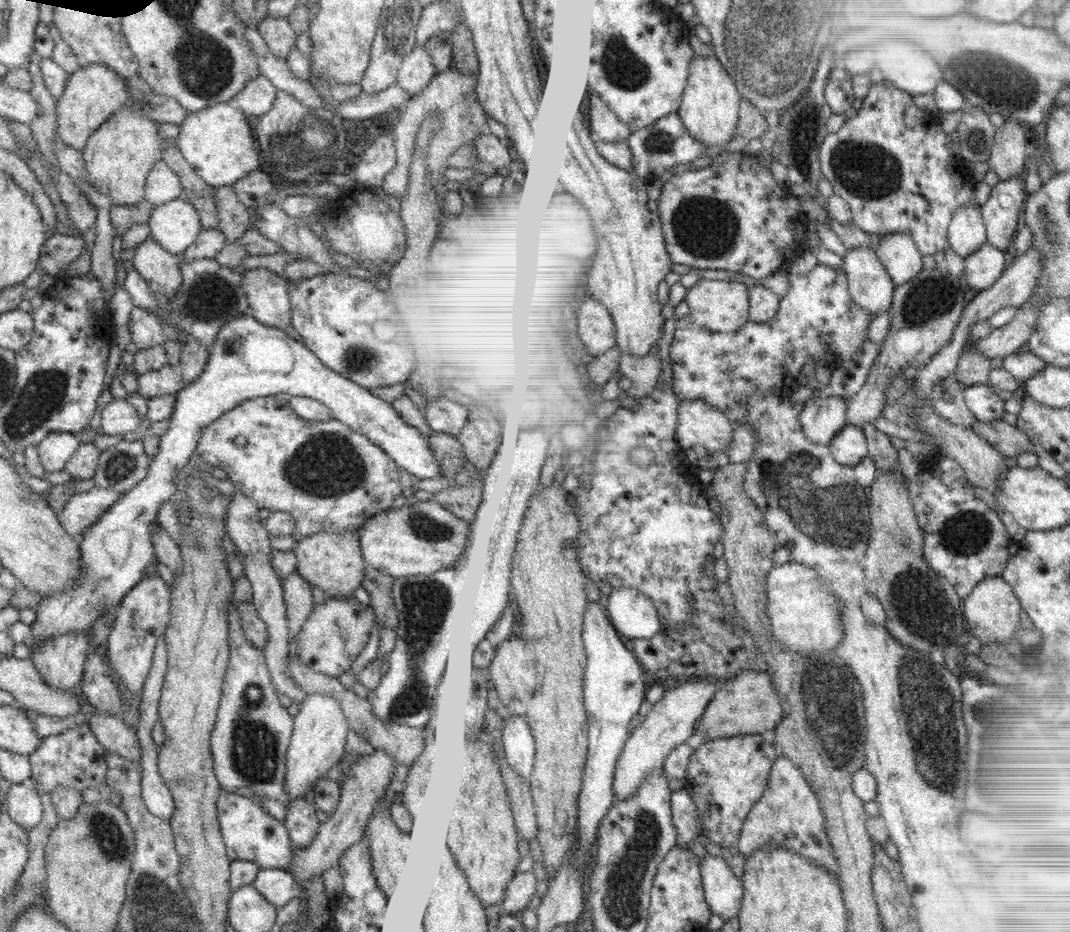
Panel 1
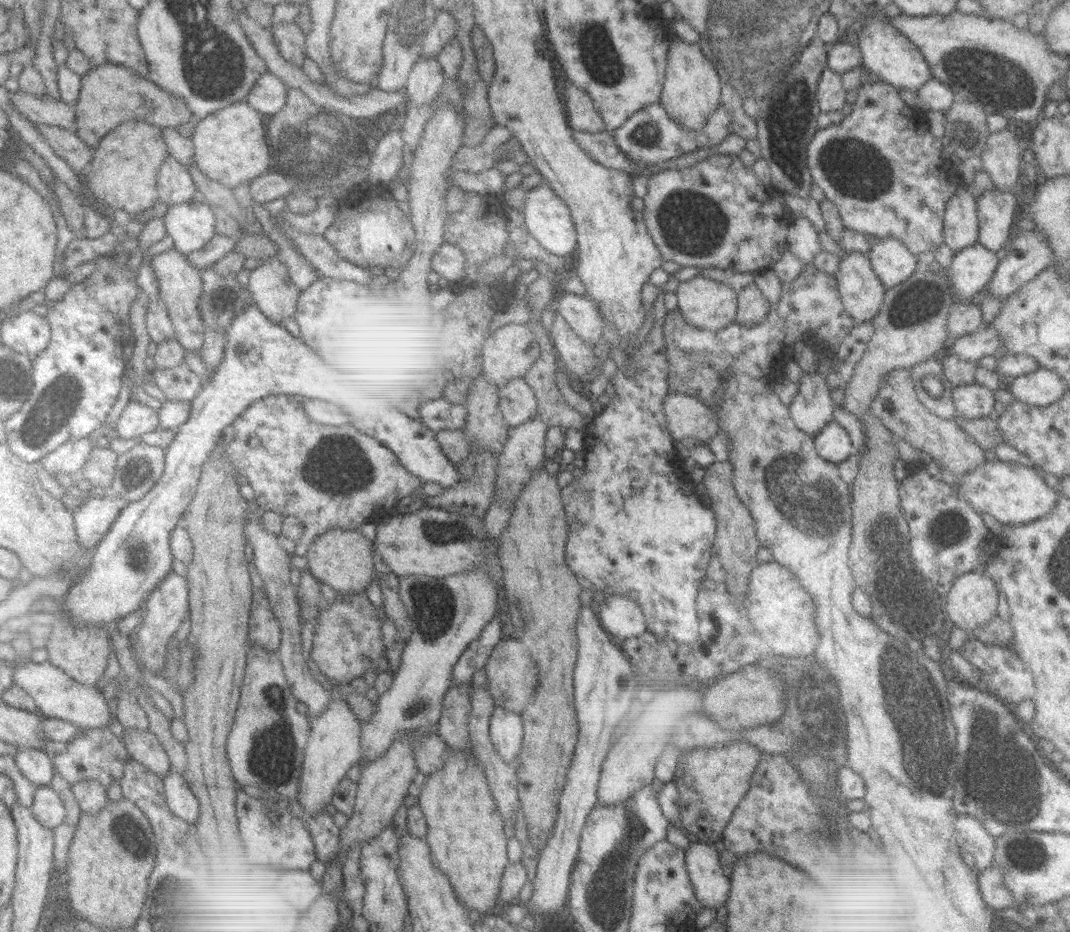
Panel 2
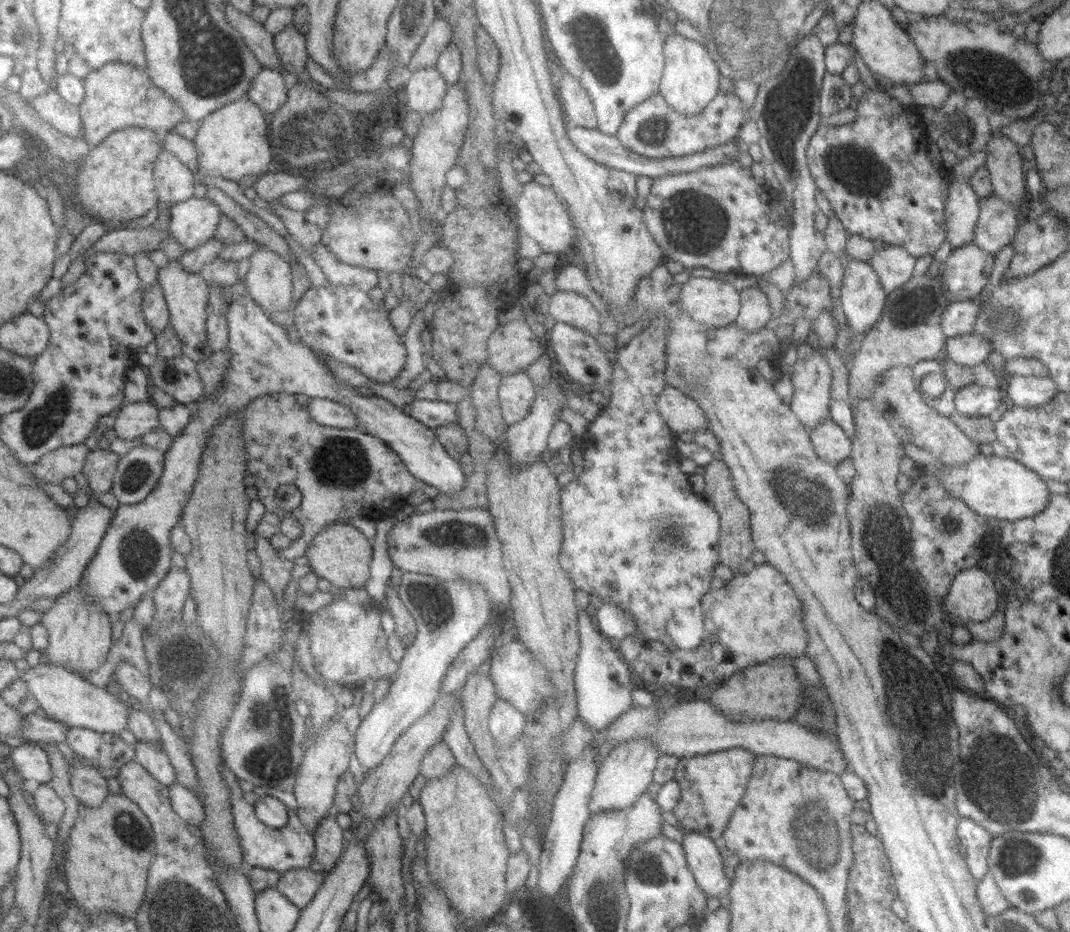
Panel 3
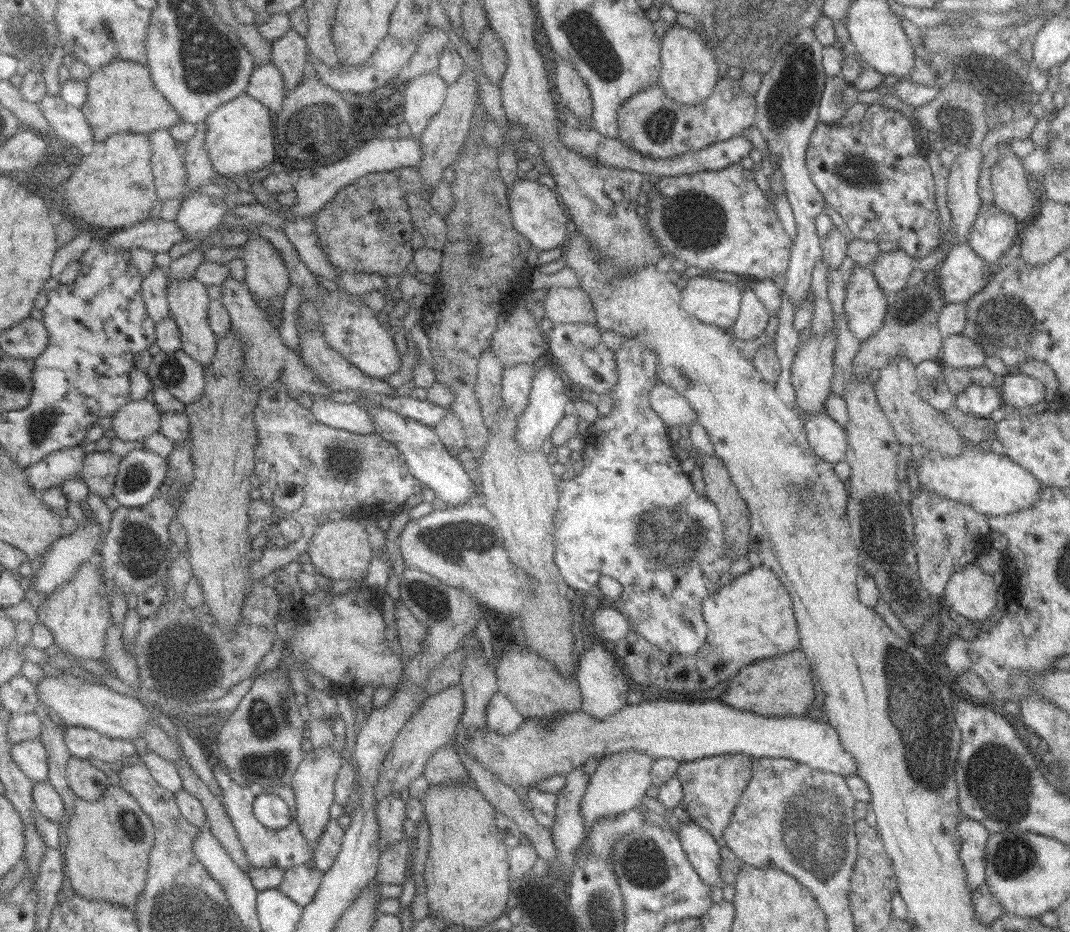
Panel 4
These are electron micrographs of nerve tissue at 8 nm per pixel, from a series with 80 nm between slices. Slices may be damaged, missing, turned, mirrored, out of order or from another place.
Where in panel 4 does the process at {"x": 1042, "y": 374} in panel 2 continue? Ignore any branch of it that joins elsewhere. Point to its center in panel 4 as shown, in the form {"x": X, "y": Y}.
{"x": 1020, "y": 391}

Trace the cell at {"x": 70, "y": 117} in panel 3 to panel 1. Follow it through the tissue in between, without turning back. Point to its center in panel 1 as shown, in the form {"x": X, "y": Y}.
{"x": 19, "y": 107}

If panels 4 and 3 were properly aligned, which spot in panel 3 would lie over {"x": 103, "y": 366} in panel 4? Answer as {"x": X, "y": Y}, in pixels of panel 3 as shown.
{"x": 103, "y": 366}

